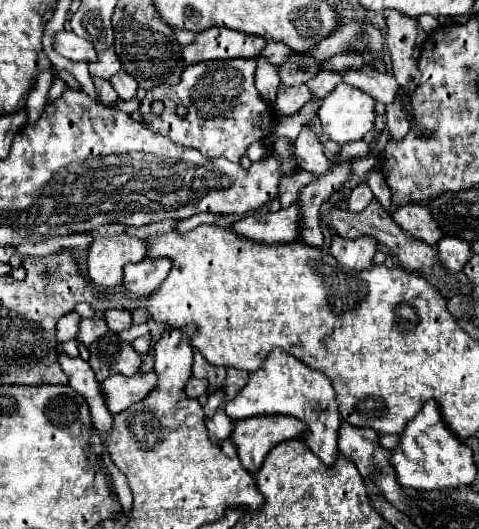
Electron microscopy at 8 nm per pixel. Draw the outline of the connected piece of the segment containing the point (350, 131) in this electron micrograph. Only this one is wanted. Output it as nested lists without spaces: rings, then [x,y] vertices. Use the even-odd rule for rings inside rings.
[[[339,84],[317,112],[323,132],[335,144],[347,144],[361,140],[375,122],[375,100],[355,86]]]

